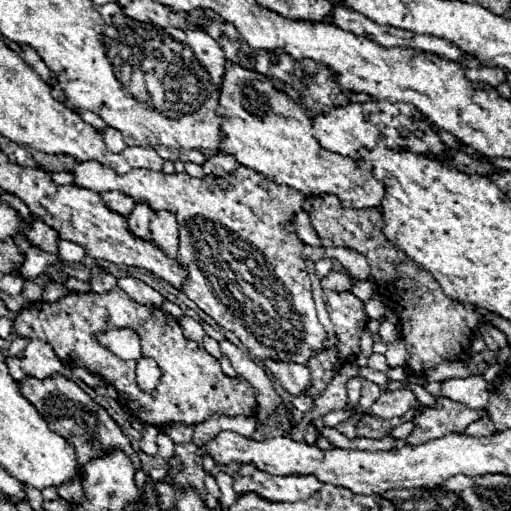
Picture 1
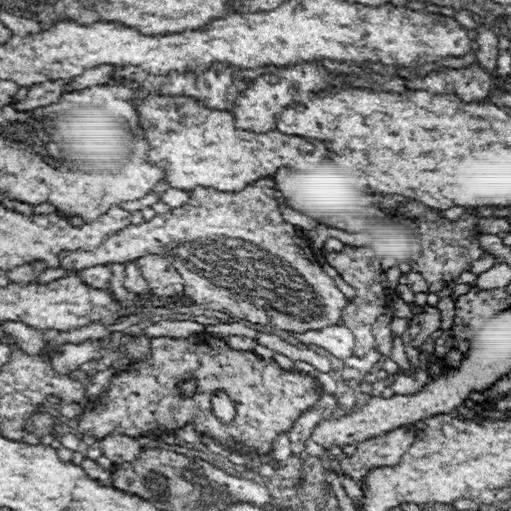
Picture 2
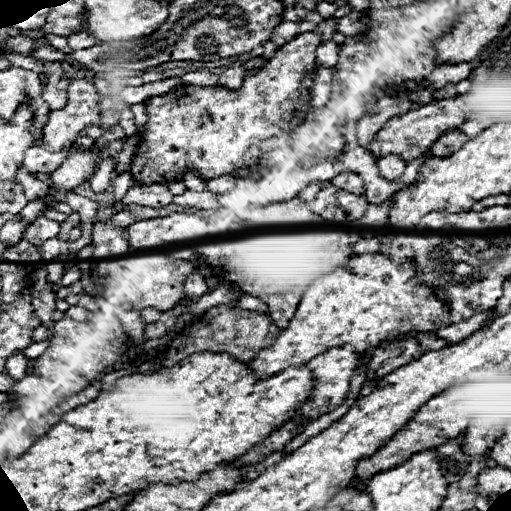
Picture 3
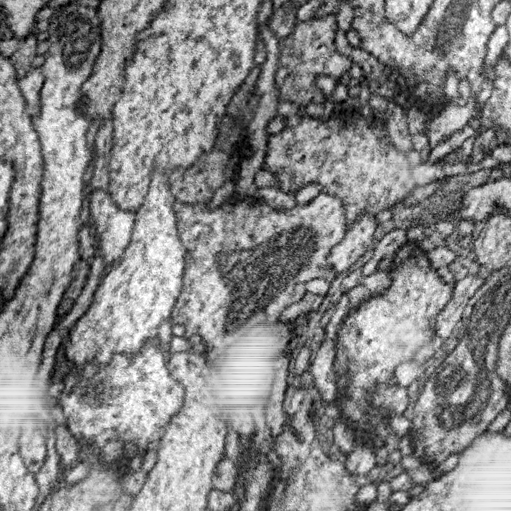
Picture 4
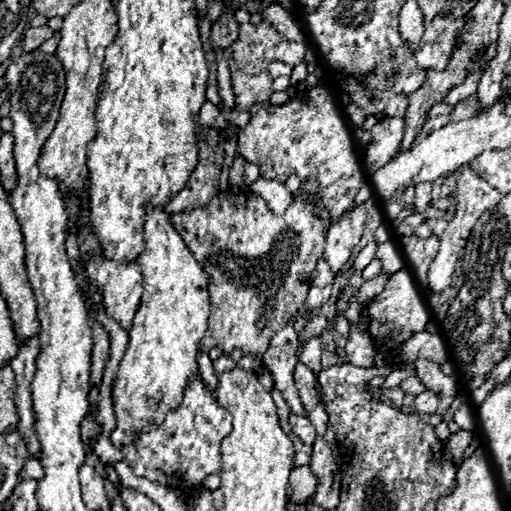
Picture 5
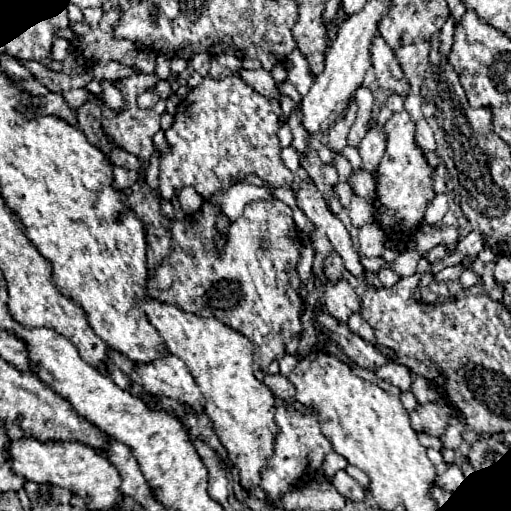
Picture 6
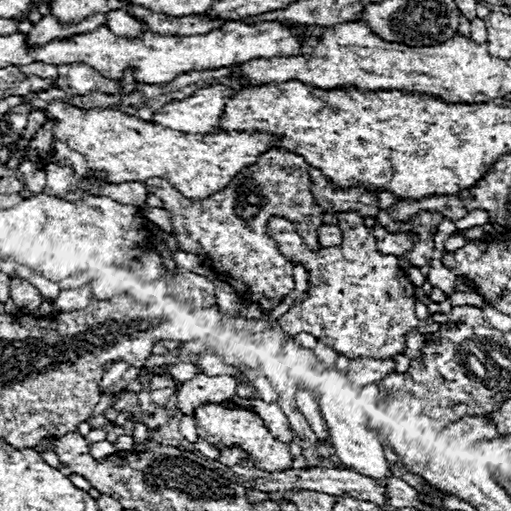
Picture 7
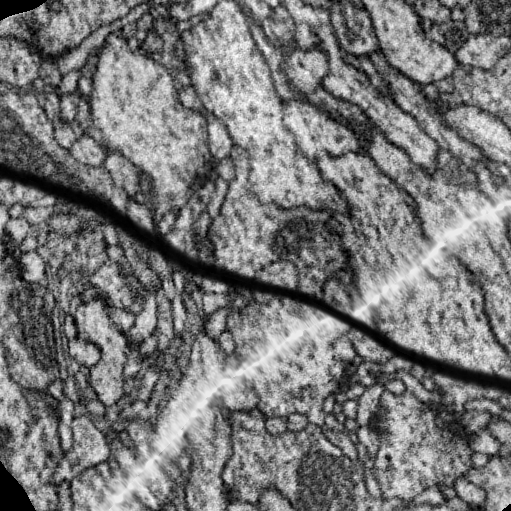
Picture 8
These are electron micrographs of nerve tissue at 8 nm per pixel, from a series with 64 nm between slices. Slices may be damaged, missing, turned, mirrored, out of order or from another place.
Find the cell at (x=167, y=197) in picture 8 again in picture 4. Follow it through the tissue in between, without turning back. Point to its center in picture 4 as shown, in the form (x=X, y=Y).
(x=174, y=500)

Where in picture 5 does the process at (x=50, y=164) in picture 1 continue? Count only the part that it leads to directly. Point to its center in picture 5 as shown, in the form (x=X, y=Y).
(x=302, y=483)

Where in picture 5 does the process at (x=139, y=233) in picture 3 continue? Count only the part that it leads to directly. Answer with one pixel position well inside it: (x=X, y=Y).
(x=342, y=238)

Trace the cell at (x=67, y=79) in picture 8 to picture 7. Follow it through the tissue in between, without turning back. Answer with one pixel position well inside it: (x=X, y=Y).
(x=2, y=282)

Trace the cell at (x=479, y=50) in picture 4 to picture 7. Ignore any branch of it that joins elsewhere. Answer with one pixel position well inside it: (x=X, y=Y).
(x=466, y=370)

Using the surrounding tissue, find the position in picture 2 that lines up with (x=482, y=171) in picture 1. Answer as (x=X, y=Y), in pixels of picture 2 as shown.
(x=423, y=85)

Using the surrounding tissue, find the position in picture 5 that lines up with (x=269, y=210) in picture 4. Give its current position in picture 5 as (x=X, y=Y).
(x=263, y=204)

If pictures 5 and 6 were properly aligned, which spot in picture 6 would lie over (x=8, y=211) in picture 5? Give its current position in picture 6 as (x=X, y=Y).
(x=27, y=377)

